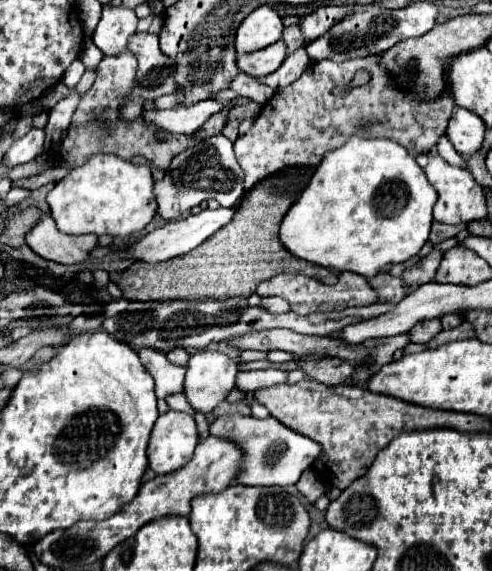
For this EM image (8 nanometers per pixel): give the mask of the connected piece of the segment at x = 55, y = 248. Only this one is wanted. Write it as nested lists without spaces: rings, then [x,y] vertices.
[[[44,213],[42,219],[26,233],[26,245],[44,259],[72,265],[88,259],[88,253],[98,245],[98,237],[60,233],[52,215]]]

